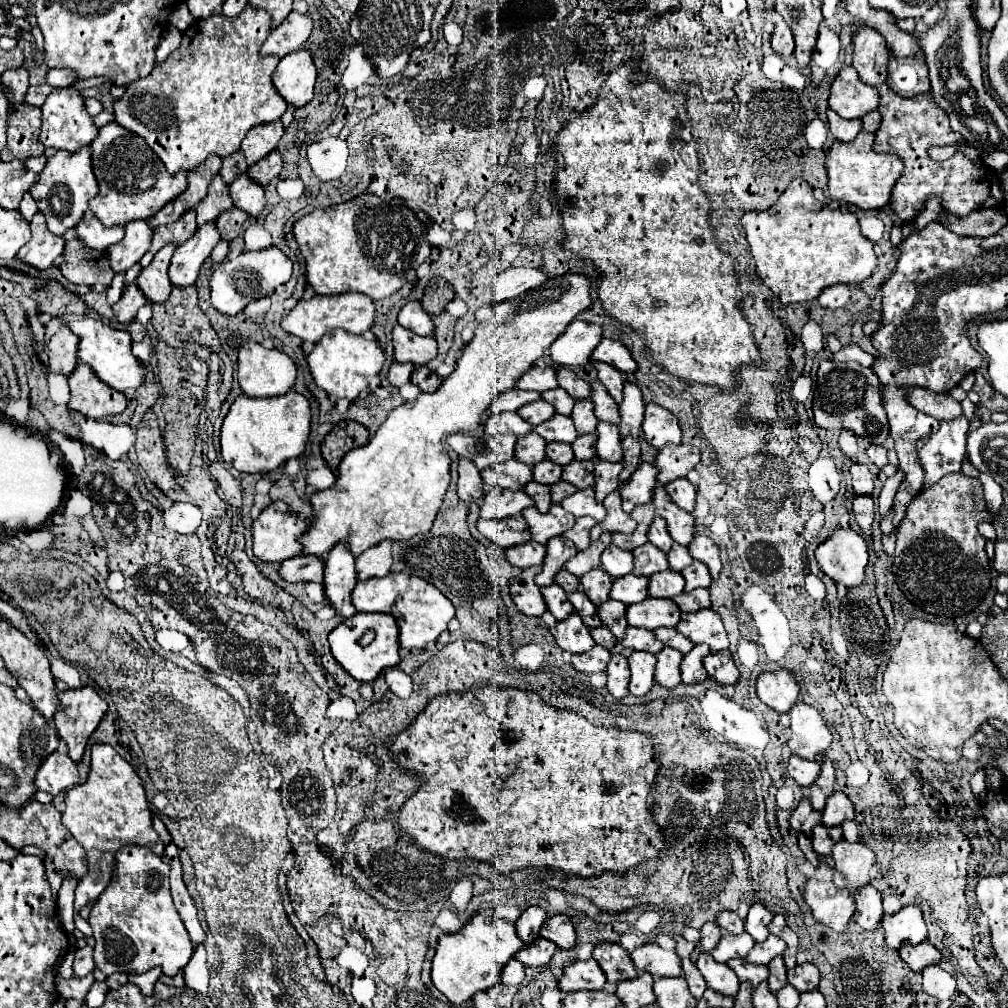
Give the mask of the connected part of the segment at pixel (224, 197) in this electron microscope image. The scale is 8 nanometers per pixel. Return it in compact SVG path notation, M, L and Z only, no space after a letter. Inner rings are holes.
M215 174L213 180L211 180L211 184L209 184L209 194L195 208L195 212L197 212L197 224L201 226L203 222L217 220L219 214L223 210L231 208L231 206L233 206L233 200L231 200L231 194L229 194L229 184L221 178L221 174Z

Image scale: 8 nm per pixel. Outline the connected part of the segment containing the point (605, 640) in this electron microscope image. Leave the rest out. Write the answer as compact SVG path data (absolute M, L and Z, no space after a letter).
M599 626L595 630L591 630L591 638L595 638L597 644L601 644L603 648L607 648L611 654L623 654L625 658L629 658L635 650L629 650L629 648L623 648L621 642L605 628L605 626Z

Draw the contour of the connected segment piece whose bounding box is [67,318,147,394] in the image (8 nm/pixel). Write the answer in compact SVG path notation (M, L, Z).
M93 318L69 320L67 326L81 338L81 342L79 342L79 360L89 364L103 382L107 382L115 390L121 390L123 394L133 394L145 382L147 368L139 358L133 356L133 352L131 352L131 334L127 330L111 328L111 326L103 324L101 320L93 320Z

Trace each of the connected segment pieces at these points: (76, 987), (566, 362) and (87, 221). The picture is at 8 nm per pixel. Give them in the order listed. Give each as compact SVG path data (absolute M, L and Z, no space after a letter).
M89 974L87 978L71 978L71 980L63 980L61 976L55 978L55 986L57 986L57 992L59 996L63 998L77 998L77 1000L83 1000L91 988L91 984L95 982L93 974Z
M575 320L551 344L549 358L557 366L583 366L589 362L589 356L599 346L601 338L603 334L601 334L599 324Z
M85 212L75 230L85 246L95 250L107 250L111 244L117 244L125 234L123 226L103 226L103 222L99 222L99 218L95 218L95 214L91 212Z

